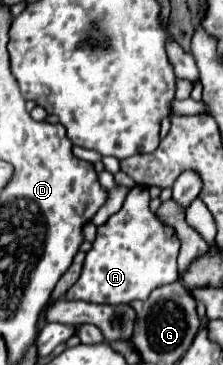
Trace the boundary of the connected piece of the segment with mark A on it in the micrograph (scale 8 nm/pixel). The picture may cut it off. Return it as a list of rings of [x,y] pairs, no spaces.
[[[136,186],[128,192],[122,210],[116,212],[106,224],[98,226],[98,236],[84,260],[82,274],[78,282],[66,292],[64,296],[66,300],[86,300],[86,302],[98,302],[98,304],[122,304],[132,300],[146,300],[154,288],[178,280],[176,258],[180,250],[180,240],[172,226],[166,226],[158,220],[158,216],[148,208],[148,202],[150,202],[148,188]]]

